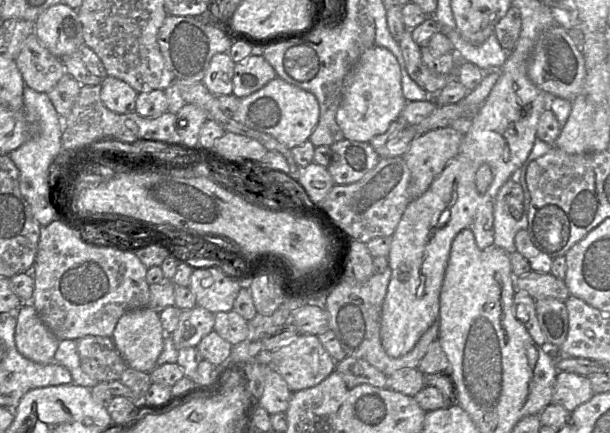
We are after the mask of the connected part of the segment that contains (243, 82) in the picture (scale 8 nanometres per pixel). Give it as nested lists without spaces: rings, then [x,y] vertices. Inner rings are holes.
[[[251,54],[245,61],[235,64],[233,94],[239,99],[249,96],[275,77],[275,70],[263,56]]]

